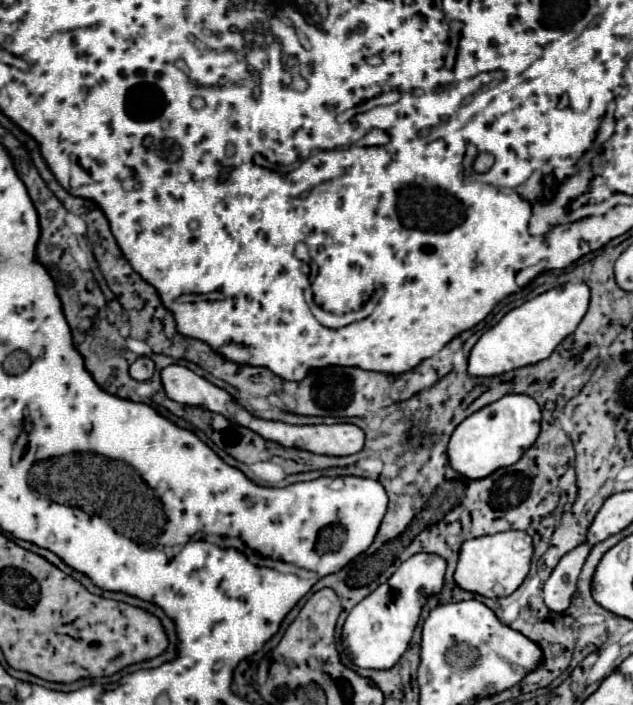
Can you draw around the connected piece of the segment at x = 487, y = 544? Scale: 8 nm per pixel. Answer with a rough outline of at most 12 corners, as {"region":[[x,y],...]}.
{"region":[[522,530],[466,540],[454,580],[510,596],[526,578],[532,538]]}

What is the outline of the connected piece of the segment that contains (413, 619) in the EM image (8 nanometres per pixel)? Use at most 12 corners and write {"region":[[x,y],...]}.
{"region":[[414,554],[352,608],[358,668],[390,670],[412,640],[444,558]]}

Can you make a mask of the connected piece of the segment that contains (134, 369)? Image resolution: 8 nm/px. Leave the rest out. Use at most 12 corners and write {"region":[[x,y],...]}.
{"region":[[146,356],[130,366],[134,380],[150,380],[154,362]]}

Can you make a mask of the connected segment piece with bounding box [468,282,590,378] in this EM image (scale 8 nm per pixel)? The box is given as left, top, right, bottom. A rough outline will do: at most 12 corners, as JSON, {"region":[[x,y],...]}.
{"region":[[568,282],[512,308],[474,344],[468,374],[546,360],[588,310]]}

